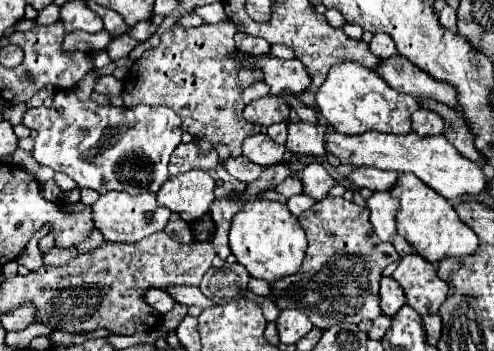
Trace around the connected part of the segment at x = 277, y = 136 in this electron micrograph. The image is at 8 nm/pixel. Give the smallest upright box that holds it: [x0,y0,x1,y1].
[267,122,287,146]

